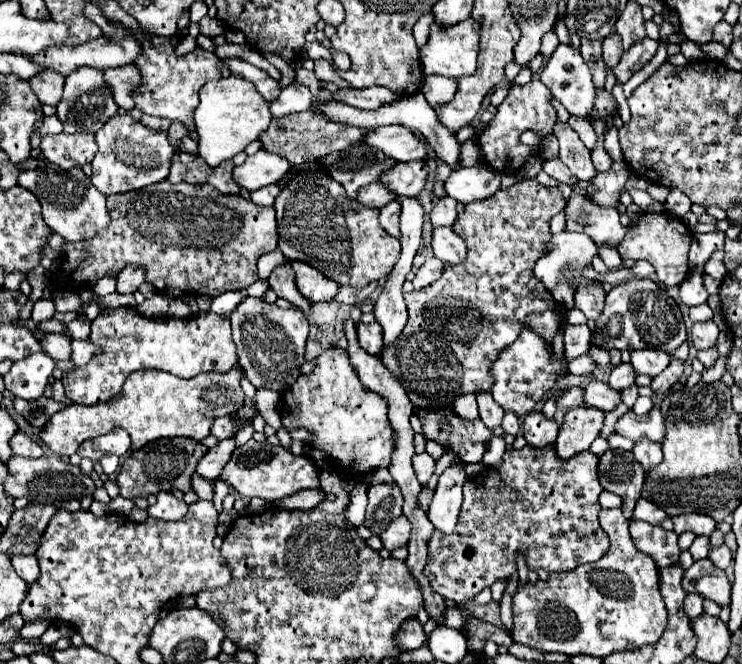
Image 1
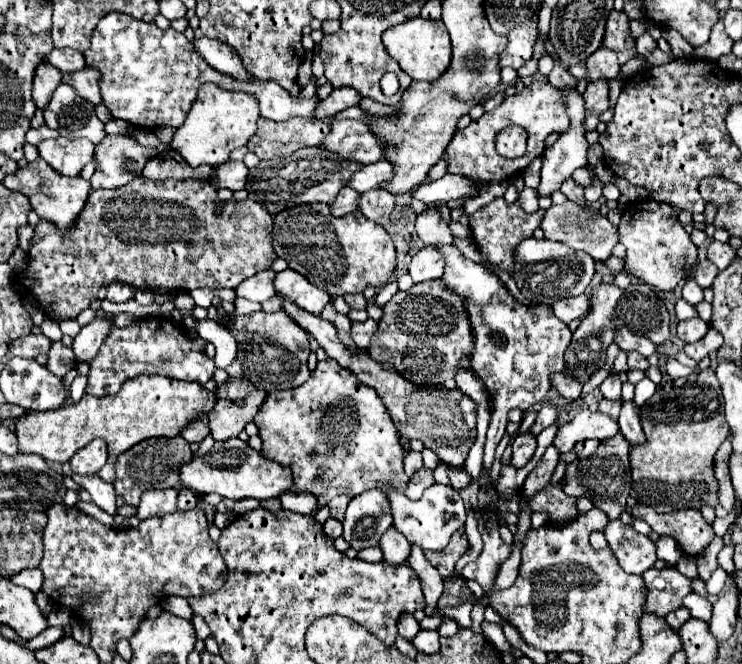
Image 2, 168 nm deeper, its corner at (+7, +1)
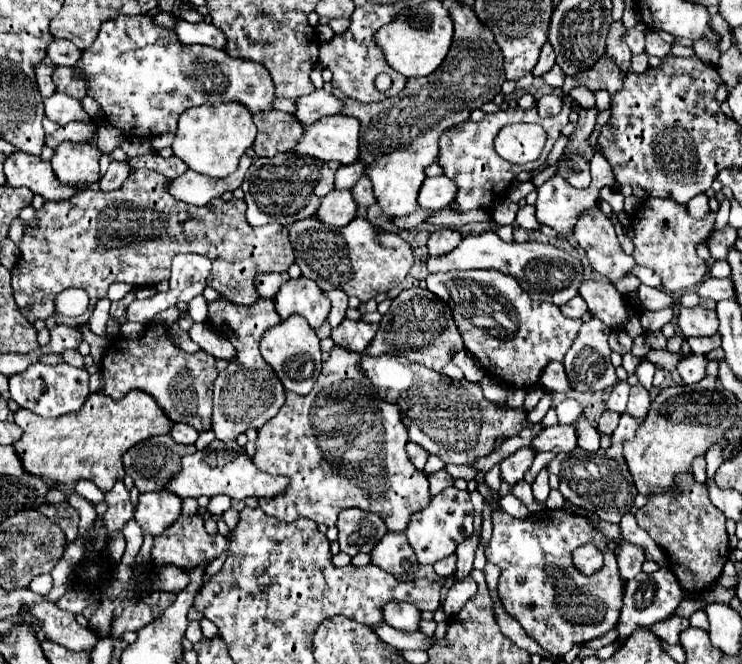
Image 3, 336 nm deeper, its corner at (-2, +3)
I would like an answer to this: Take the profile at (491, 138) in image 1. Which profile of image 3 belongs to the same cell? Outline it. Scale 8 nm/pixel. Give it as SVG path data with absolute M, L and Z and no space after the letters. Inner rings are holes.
M563 98L563 110L559 116L553 118L539 118L537 116L537 108L529 108L529 110L499 110L495 114L485 114L485 118L481 122L461 122L449 130L445 130L439 138L439 158L437 164L443 168L443 174L447 178L451 178L457 184L457 196L453 200L455 208L459 212L467 212L473 208L481 208L487 210L491 208L495 202L499 202L501 198L505 198L503 194L511 188L511 182L515 180L515 176L523 170L535 170L539 166L545 164L553 144L557 142L557 138L561 136L561 128L569 122L569 112L571 112L571 104L569 98ZM515 122L533 122L533 124L541 124L547 132L547 144L539 156L537 162L533 164L511 164L507 160L503 160L495 148L493 148L493 140L497 136L497 132L507 126L507 124L515 124Z

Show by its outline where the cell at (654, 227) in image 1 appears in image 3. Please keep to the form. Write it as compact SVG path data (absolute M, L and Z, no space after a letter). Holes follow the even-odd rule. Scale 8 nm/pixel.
M647 198L637 208L637 212L633 214L633 228L635 228L635 238L633 238L635 252L633 252L633 258L635 258L635 262L639 266L651 268L655 274L659 274L665 290L671 290L671 292L689 290L695 284L703 282L703 278L707 274L707 264L705 264L705 260L701 260L697 256L695 250L711 234L713 224L715 224L715 212L707 212L703 218L693 218L693 216L689 216L687 208L685 206L677 206L677 202L665 202L663 198Z

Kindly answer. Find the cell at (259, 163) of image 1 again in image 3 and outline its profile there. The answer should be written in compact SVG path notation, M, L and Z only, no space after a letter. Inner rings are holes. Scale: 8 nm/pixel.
M243 156L239 162L239 168L227 178L209 178L209 176L193 172L193 170L187 170L185 174L181 174L179 178L169 182L167 192L181 202L187 202L193 206L205 206L211 198L217 198L227 190L239 188L251 162L253 160L249 156Z

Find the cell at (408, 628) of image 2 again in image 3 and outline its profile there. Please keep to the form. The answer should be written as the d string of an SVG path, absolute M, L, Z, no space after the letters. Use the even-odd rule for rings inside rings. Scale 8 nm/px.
M389 602L383 606L383 618L389 626L403 630L403 632L415 632L419 628L419 620L421 620L421 612L413 606L413 604L405 604L405 602Z

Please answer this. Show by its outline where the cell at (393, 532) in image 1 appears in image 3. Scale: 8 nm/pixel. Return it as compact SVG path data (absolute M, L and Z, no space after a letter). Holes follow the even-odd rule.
M387 532L371 550L371 564L383 568L385 572L393 574L395 578L403 578L407 572L401 568L403 560L411 560L417 564L413 558L413 548L407 542L405 534L391 534Z

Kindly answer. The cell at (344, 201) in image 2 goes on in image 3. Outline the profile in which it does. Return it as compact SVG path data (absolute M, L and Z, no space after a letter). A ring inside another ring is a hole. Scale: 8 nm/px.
M333 190L325 198L321 198L321 206L315 212L315 218L321 220L325 226L341 228L347 226L355 218L357 204L349 190Z

